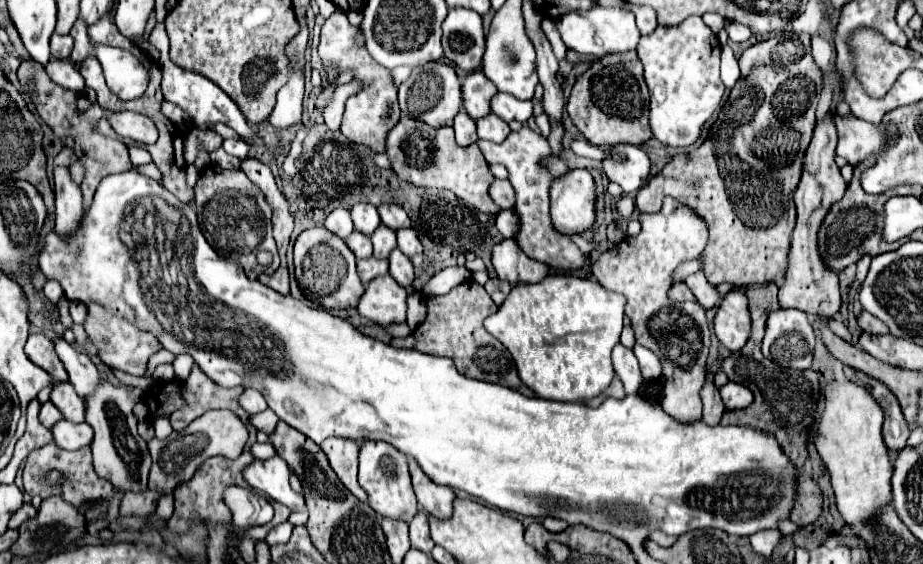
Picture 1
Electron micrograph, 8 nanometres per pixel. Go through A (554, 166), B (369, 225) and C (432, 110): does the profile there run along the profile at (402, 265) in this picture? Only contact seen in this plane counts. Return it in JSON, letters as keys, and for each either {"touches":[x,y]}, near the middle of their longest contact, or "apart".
{"A":"apart","B":"apart","C":"apart"}

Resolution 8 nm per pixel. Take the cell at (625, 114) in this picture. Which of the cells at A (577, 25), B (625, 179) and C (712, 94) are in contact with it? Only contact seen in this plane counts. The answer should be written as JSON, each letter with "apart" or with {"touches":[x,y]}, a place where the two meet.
{"A":{"touches":[614,53]},"B":{"touches":[625,143]},"C":{"touches":[647,89]}}

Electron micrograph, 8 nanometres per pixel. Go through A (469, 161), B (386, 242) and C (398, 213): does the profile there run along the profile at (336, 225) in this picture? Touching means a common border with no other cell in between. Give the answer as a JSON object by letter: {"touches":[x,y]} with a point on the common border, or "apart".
{"A":"apart","B":"apart","C":"apart"}

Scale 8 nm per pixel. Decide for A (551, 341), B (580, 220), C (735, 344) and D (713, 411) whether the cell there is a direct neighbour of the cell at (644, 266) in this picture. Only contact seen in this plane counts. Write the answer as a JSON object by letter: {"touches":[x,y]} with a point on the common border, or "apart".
{"A":{"touches":[612,291]},"B":"apart","C":{"touches":[711,329]},"D":{"touches":[700,397]}}

